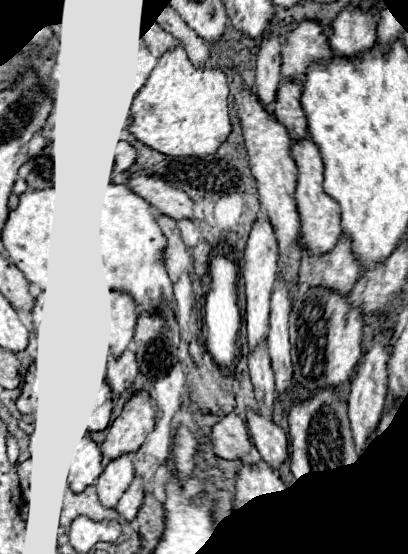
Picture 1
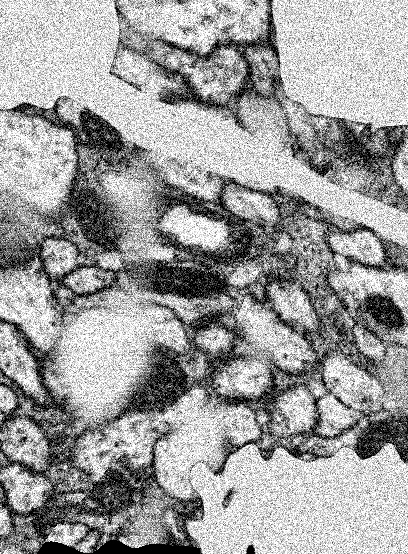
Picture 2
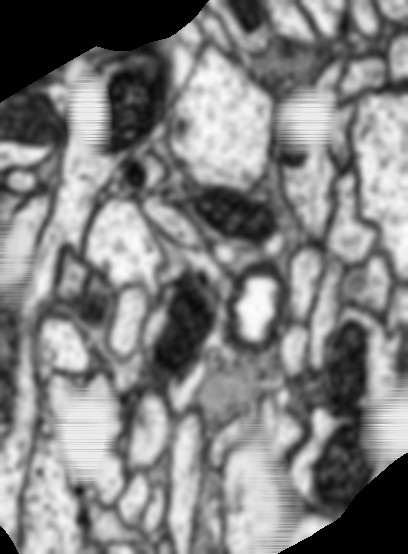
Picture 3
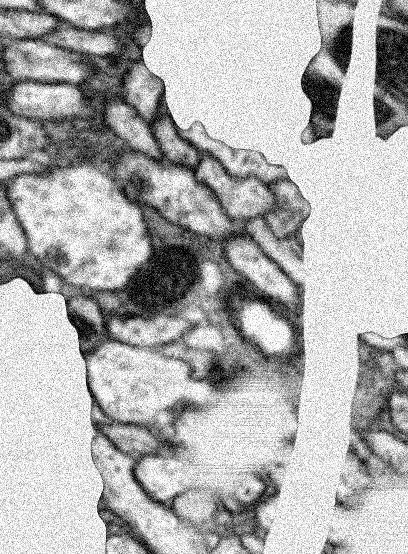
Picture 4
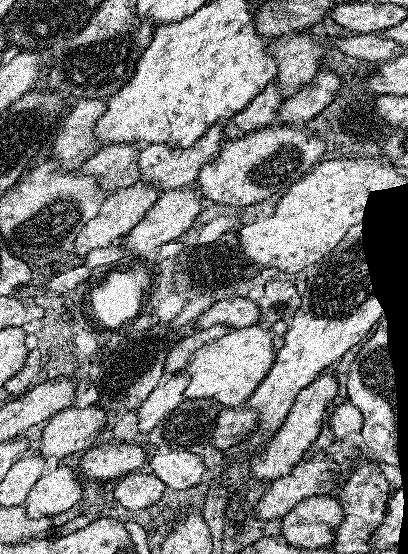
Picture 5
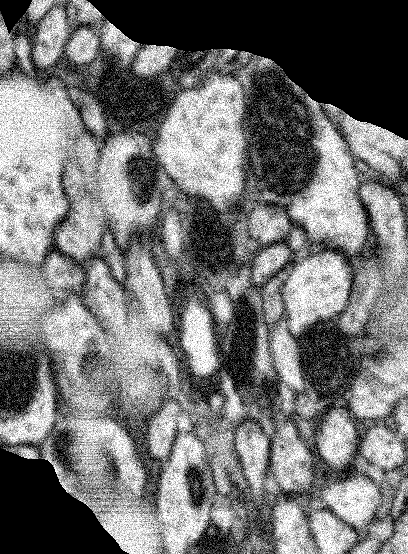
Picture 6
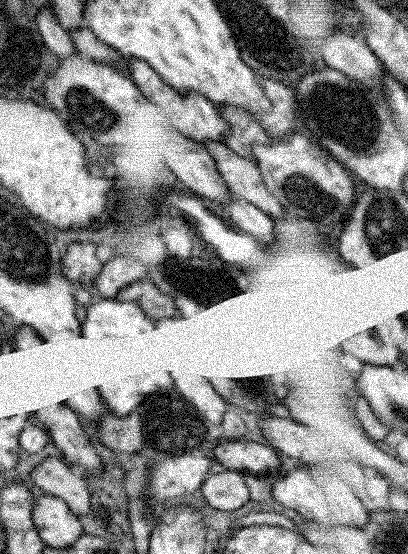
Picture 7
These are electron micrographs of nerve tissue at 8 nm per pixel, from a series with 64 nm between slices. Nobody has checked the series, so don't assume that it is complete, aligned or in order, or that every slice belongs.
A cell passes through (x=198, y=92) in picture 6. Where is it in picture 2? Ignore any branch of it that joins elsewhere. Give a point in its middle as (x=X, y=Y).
(x=21, y=155)

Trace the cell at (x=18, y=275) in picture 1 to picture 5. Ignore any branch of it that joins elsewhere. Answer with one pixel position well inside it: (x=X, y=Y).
(x=232, y=427)

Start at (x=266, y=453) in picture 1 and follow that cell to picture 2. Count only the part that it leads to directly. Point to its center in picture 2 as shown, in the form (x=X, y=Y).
(x=363, y=245)

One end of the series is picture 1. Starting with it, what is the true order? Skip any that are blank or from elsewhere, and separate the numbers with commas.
1, 4, 3, 5, 7, 6, 2

